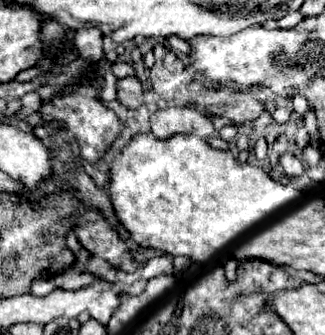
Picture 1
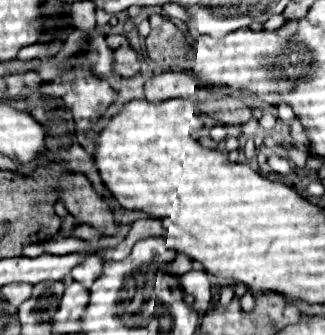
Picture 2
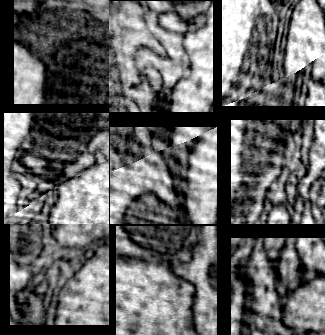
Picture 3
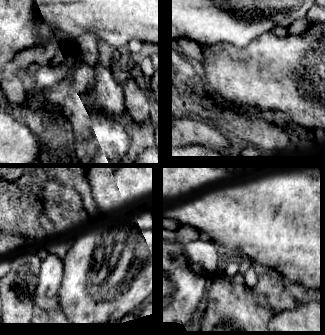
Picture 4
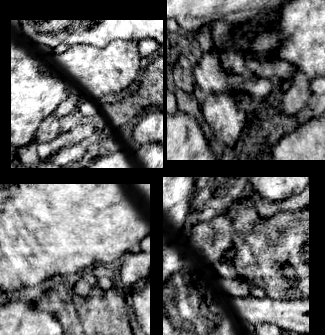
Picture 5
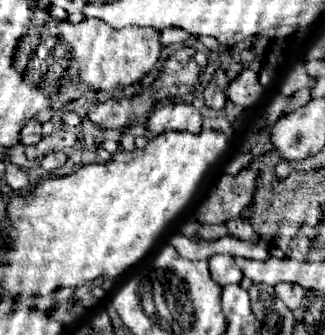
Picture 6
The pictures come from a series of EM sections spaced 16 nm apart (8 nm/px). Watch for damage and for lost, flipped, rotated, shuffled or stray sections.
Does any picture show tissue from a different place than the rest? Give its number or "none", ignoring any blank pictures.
3

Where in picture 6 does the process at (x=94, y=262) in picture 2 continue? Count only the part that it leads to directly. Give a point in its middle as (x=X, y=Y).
(x=223, y=268)

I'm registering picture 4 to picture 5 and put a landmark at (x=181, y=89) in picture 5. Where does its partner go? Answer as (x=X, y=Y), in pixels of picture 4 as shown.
(x=144, y=120)

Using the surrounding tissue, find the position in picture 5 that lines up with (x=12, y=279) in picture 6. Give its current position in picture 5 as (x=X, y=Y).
(x=0, y=271)

